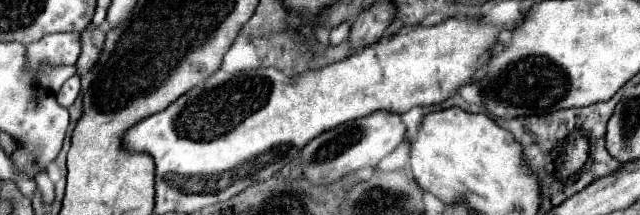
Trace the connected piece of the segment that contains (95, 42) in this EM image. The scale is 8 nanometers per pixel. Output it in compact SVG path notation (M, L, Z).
M89 24L83 32L81 32L81 56L77 60L77 74L85 74L93 68L93 64L99 58L99 52L103 48L103 40L105 40L105 32L93 24Z

